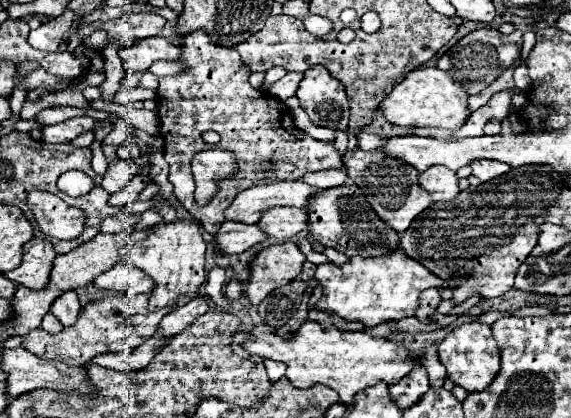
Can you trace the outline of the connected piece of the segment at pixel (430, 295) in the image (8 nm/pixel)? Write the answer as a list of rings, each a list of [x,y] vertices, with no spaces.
[[[427,289],[427,291],[421,295],[419,307],[425,307],[425,305],[437,307],[439,303],[441,303],[441,295],[439,295],[439,289]]]

